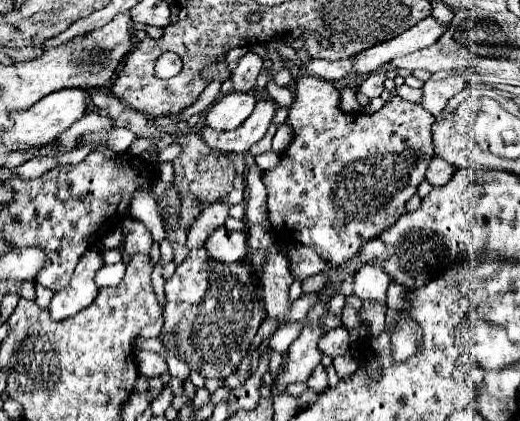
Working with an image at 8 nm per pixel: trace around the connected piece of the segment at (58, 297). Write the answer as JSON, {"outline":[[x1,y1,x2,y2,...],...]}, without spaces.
{"outline":[[88,250,80,258,68,288,54,292,54,298,50,302,50,316,54,320,66,320,94,302,98,294,98,288,94,284,94,274,102,264,104,262,98,250]]}

